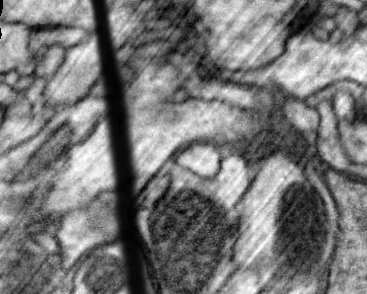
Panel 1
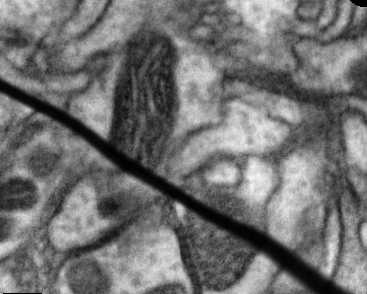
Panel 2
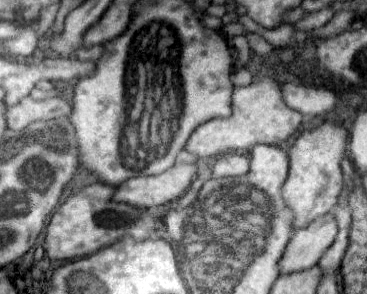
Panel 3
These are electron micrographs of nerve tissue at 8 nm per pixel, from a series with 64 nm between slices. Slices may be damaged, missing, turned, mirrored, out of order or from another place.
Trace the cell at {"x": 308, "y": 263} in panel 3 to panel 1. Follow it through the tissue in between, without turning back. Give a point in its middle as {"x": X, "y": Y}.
{"x": 241, "y": 288}

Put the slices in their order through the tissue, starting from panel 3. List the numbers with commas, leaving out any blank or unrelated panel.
3, 2, 1

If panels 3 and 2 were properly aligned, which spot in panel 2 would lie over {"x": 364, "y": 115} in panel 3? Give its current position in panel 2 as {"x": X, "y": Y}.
{"x": 357, "y": 128}

